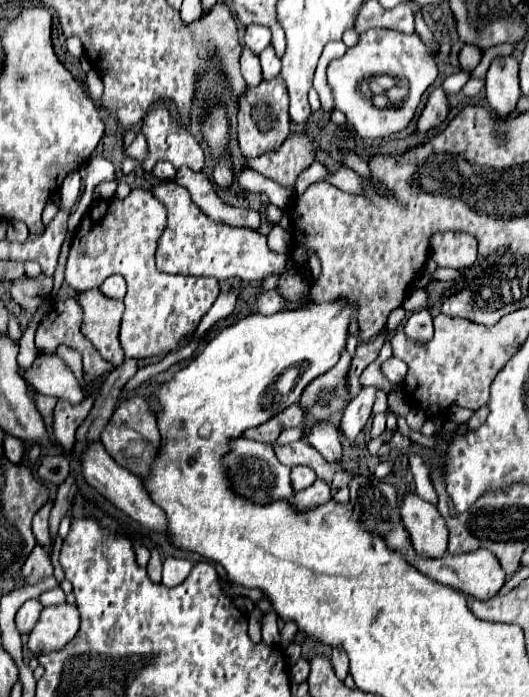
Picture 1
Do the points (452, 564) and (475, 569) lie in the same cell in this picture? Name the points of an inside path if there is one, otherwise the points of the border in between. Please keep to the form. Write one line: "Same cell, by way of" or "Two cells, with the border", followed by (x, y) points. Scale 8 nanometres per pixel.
Same cell, by way of (464, 568)

